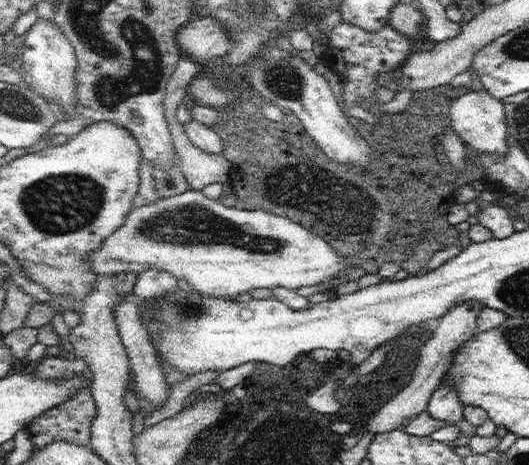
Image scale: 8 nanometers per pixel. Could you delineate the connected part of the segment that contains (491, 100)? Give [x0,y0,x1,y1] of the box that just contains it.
[449,89,509,158]

